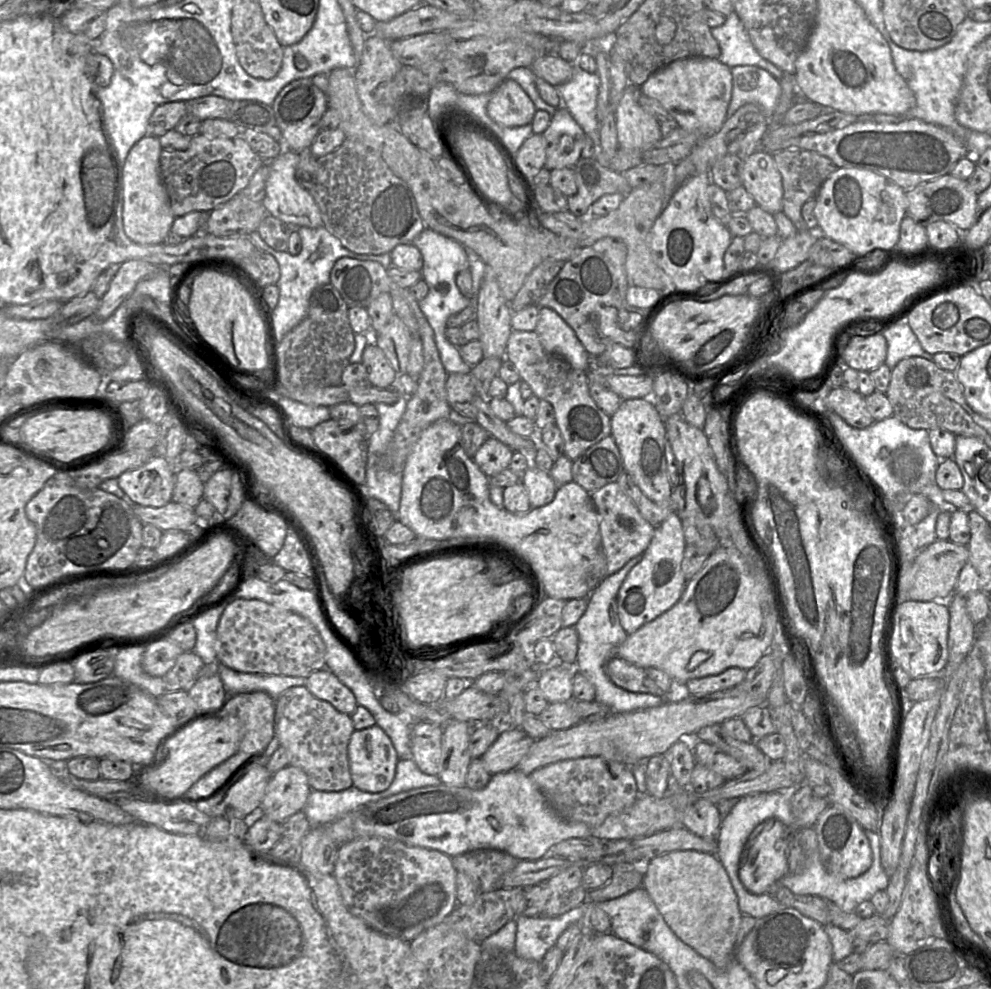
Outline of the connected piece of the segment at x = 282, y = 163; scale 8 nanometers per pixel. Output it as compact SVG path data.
M284 149L275 159L269 162L270 173L266 180L265 196L262 204L267 214L292 225L293 227L305 226L317 228L323 225L320 209L309 191L303 188L295 178L299 163L299 154L295 151Z

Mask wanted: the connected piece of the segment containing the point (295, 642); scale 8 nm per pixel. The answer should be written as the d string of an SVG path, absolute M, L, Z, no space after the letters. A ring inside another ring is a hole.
M235 599L225 608L216 629L217 664L239 672L308 677L314 671L326 668L325 653L325 644L309 620L262 600Z

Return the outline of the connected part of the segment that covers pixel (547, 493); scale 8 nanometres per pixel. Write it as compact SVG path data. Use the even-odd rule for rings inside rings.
M532 464L521 475L521 482L527 490L532 508L545 506L555 497L557 486L550 474Z

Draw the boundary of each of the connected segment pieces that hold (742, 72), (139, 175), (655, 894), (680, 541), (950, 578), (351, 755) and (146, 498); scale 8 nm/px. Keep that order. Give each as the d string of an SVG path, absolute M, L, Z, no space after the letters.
M735 66L731 68L731 74L732 96L727 116L732 116L741 106L752 103L758 105L765 116L771 119L782 92L779 80L768 71L757 66Z
M147 134L129 150L122 167L122 222L126 236L141 245L164 243L175 216L160 172L159 137Z
M694 850L668 852L644 863L642 875L642 886L675 935L717 968L727 969L735 957L736 937L743 913L739 910L728 874L716 855Z
M672 512L655 527L641 561L629 571L618 591L618 617L627 635L633 634L643 625L668 611L682 596L687 583L681 568L685 546L680 517L676 512Z
M936 540L920 550L914 560L914 582L909 590L911 601L947 601L954 593L958 576L969 558L967 546L949 540Z
M377 724L352 733L348 744L348 760L353 785L365 792L386 790L396 775L397 751L387 733Z
M154 455L141 467L122 473L117 480L132 504L159 508L172 501L175 471L161 456Z

